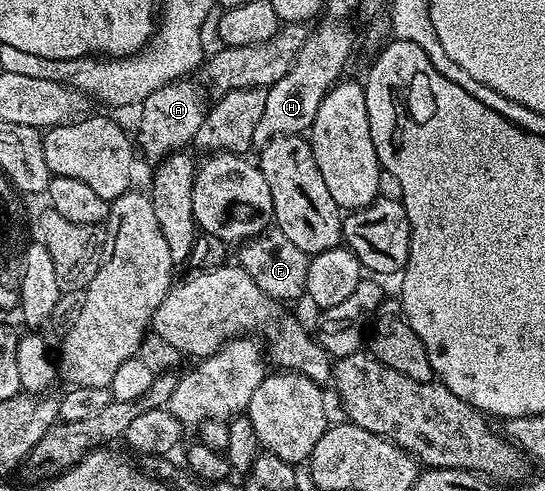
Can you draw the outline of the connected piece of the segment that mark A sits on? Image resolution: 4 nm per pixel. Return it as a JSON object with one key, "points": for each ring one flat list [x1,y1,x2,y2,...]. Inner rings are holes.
{"points":[[180,78,172,80,167,86,155,90,146,100,141,101,141,121,137,124,135,144,147,159,160,162,173,152,182,151,186,146,193,144,193,136,203,126,203,118,207,111,207,100,202,85,193,78]]}

